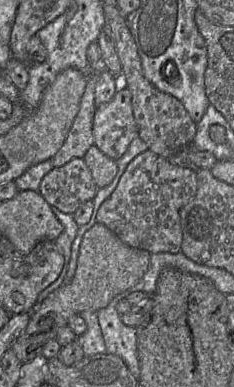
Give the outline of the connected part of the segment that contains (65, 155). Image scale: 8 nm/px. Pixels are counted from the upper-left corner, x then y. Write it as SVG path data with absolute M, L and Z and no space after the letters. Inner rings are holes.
M100 70L94 71L87 81L85 92L80 101L80 108L69 130L66 140L54 155L52 168L61 167L75 158L85 156L88 149L94 146L93 118L96 111L95 85Z

